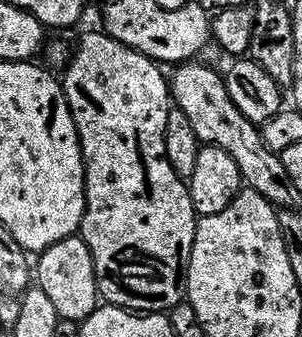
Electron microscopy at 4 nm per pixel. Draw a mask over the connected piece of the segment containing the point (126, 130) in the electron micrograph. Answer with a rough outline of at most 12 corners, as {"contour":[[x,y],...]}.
{"contour":[[108,37],[62,77],[107,305],[186,298],[170,82]]}

